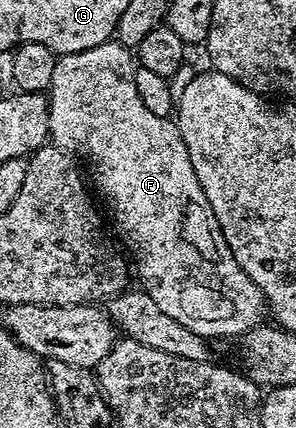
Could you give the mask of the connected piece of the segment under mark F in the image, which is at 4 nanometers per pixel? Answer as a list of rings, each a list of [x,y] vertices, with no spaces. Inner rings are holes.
[[[115,39],[103,41],[101,45],[91,45],[86,51],[57,56],[54,63],[54,79],[46,90],[48,110],[50,111],[50,131],[48,135],[51,144],[57,145],[59,149],[75,155],[81,162],[84,160],[88,164],[89,174],[87,173],[87,176],[90,181],[90,176],[92,176],[97,191],[104,196],[105,203],[113,209],[112,217],[116,220],[117,227],[124,232],[125,243],[132,248],[133,258],[131,257],[131,260],[134,262],[135,276],[136,273],[140,276],[141,282],[139,281],[139,284],[144,292],[150,295],[150,299],[154,299],[154,303],[158,303],[158,307],[162,307],[162,311],[166,311],[166,315],[178,319],[178,323],[182,323],[182,327],[190,327],[190,331],[194,331],[194,335],[205,339],[213,339],[212,337],[237,338],[265,320],[266,302],[264,293],[250,279],[250,275],[246,275],[246,271],[242,271],[238,259],[234,259],[234,255],[226,243],[226,235],[222,235],[222,227],[218,227],[218,219],[210,207],[210,199],[206,199],[206,191],[202,191],[202,183],[198,183],[198,175],[194,175],[194,163],[190,163],[190,151],[182,139],[175,120],[162,115],[154,115],[154,111],[149,111],[146,103],[142,103],[141,97],[138,96],[138,87],[134,87],[134,75],[137,68],[133,50],[127,49],[125,45],[120,44]]]

